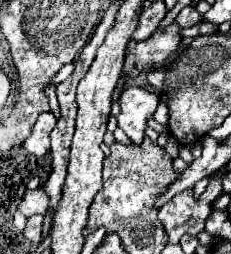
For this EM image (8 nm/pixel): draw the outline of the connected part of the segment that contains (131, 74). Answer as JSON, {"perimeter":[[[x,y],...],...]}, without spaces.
{"perimeter":[[[173,22],[165,28],[165,32],[157,32],[143,42],[129,42],[127,58],[123,68],[123,78],[135,78],[141,70],[161,68],[167,64],[167,58],[173,56],[181,44],[179,26]]]}

